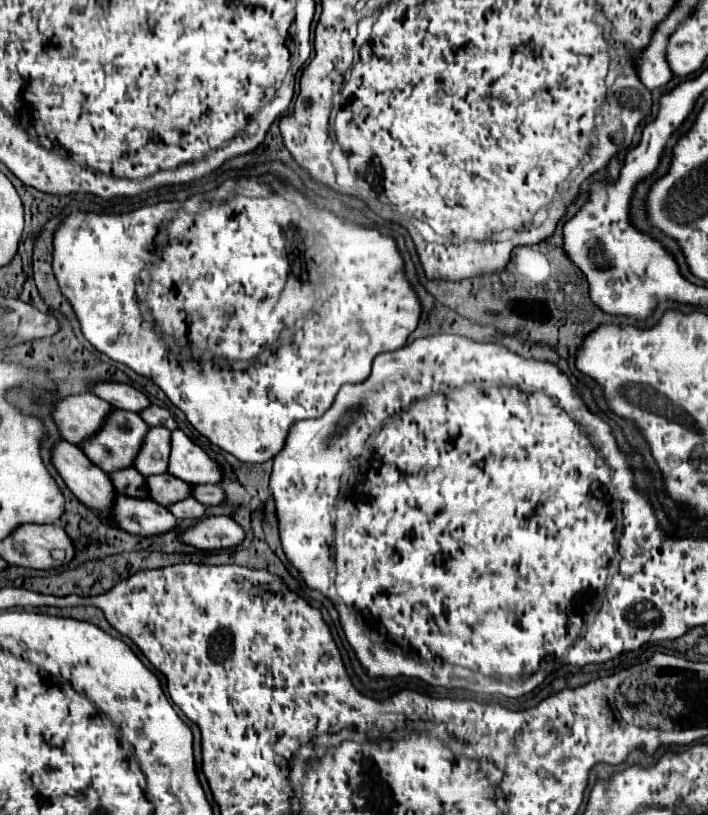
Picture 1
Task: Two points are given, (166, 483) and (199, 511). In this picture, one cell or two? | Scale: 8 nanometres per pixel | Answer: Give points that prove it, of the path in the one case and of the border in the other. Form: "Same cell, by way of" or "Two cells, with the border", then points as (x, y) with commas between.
Two cells, with the border (168, 507), (172, 506), (173, 504), (176, 504), (177, 502), (182, 502), (185, 501), (187, 498), (193, 497)

